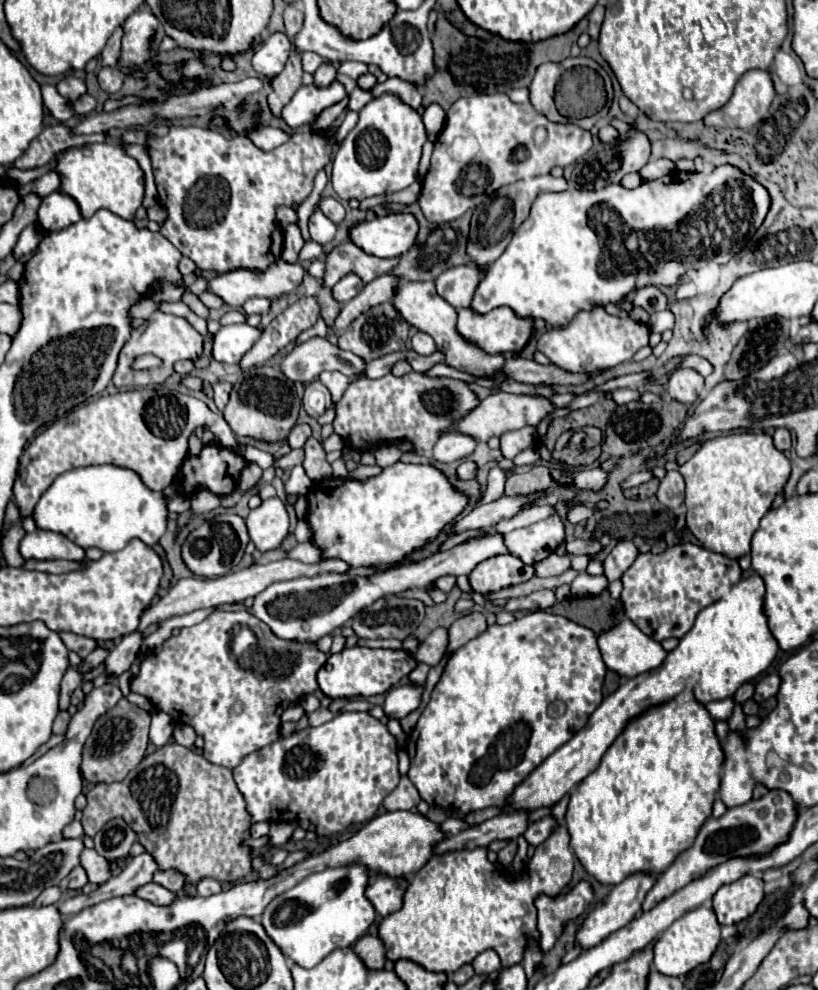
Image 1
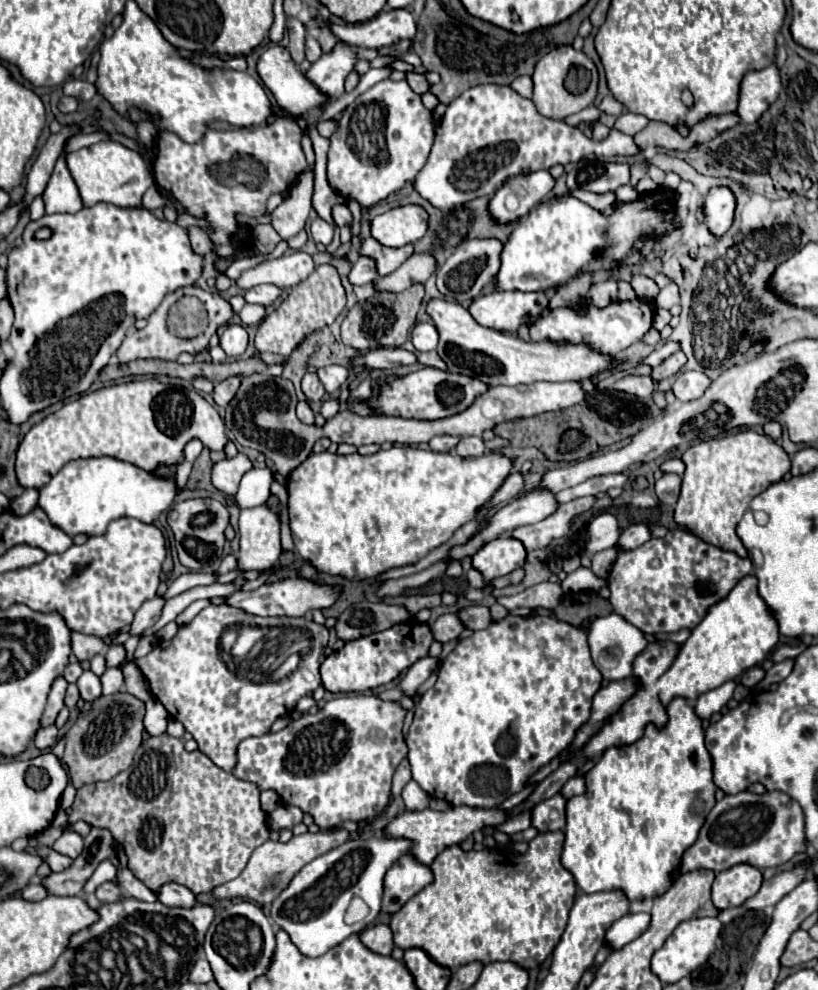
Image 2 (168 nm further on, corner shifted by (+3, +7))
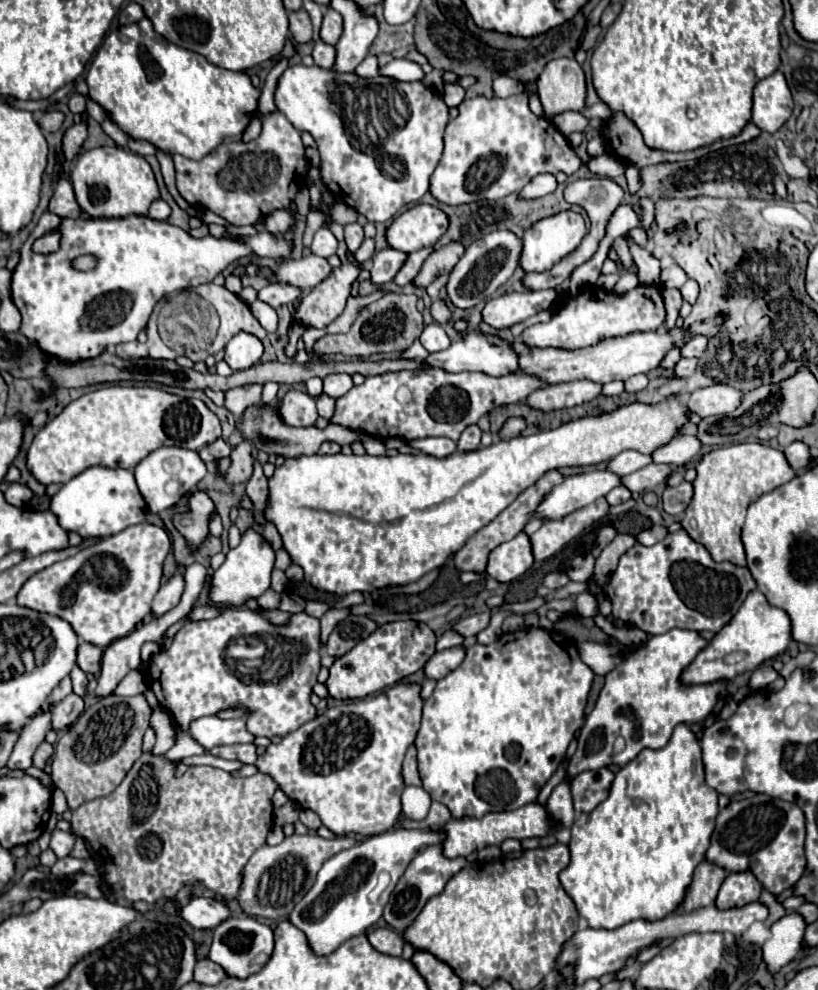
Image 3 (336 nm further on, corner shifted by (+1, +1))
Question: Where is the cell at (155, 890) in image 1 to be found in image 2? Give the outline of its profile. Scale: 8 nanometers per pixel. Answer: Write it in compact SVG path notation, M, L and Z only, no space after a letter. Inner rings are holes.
M164 883L156 891L156 897L158 897L160 903L164 903L168 907L190 907L190 905L196 905L194 893L190 893L190 889L186 889L184 885L178 885L178 883Z

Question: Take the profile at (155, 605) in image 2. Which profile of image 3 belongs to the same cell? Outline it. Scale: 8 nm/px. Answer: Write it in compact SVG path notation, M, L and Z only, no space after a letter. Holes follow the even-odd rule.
M174 573L174 577L170 577L154 597L154 603L152 603L154 617L160 617L172 607L176 607L180 603L182 591L184 591L184 577L182 573Z

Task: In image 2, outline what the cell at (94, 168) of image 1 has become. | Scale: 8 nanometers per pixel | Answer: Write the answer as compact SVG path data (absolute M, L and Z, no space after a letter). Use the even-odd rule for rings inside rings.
M98 141L90 147L78 149L66 157L68 169L76 181L84 207L94 207L96 203L112 203L118 207L140 207L142 195L154 185L150 165L132 149L116 141Z

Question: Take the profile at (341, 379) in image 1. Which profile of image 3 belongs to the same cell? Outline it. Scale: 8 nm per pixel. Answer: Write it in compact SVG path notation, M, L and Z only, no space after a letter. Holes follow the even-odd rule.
M334 373L324 377L324 393L338 399L352 389L352 377L346 373Z

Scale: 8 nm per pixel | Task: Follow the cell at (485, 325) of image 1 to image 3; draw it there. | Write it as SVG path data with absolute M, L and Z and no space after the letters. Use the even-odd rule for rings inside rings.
M554 289L526 291L526 293L506 293L490 299L482 311L484 321L494 329L512 327L542 309L548 309L556 299Z

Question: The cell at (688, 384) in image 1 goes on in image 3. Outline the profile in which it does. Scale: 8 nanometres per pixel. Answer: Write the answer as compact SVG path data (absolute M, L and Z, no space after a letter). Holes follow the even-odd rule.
M712 385L692 391L688 397L688 407L700 417L712 417L732 413L740 405L740 401L742 393L732 389L730 385Z

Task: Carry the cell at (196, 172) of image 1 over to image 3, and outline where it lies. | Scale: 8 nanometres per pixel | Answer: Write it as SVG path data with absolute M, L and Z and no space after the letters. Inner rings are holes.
M280 111L262 117L262 133L248 145L230 143L220 149L226 149L226 153L218 155L214 151L202 161L192 161L182 155L172 155L172 159L178 193L188 203L196 203L224 217L230 225L252 225L276 209L288 209L304 185L308 173L304 145L300 133Z

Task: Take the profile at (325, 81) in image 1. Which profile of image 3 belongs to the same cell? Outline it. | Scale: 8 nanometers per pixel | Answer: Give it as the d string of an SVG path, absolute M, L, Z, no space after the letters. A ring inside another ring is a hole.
M328 7L324 11L324 21L322 21L322 29L320 29L320 37L326 41L326 43L332 43L336 45L338 39L342 35L342 19L340 19L340 13L336 13L332 7Z

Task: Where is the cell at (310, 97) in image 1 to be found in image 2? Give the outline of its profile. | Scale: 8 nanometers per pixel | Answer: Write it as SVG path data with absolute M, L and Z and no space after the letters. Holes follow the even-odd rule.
M338 43L332 53L322 55L306 73L310 83L326 95L326 103L336 101L344 93L344 79L354 69L356 63L356 51L348 45Z

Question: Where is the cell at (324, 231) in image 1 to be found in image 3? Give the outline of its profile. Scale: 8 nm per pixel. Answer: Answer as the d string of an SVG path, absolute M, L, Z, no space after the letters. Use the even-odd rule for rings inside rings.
M322 227L322 229L314 235L314 241L312 241L312 247L310 247L310 249L312 249L312 253L318 255L318 257L330 257L330 255L336 253L338 241L336 241L336 237L332 235L330 229Z

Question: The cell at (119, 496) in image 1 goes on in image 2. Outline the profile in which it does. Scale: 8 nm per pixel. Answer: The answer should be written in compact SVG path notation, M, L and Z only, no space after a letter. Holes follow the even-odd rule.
M114 457L76 459L66 463L52 479L40 489L38 507L48 519L66 531L70 537L84 533L88 537L104 535L108 523L120 517L134 517L142 523L154 523L164 513L178 489L172 477L156 477L138 469L132 463Z

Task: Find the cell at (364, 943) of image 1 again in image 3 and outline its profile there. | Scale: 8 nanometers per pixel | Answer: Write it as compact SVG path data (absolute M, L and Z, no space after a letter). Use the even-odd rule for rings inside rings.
M388 927L374 929L374 931L368 933L368 941L380 953L386 953L386 955L402 955L402 943L404 941L402 941L402 937L394 929L388 929Z

